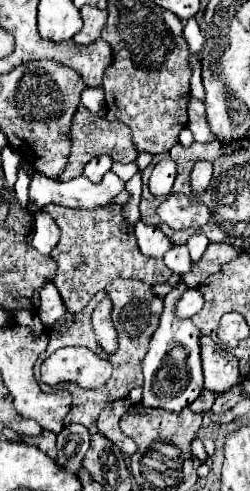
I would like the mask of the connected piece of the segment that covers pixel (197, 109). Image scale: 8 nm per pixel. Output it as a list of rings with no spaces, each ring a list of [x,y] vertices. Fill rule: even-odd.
[[[190,98],[188,102],[188,128],[194,134],[196,142],[212,142],[216,136],[212,134],[206,119],[205,105],[196,98]]]

